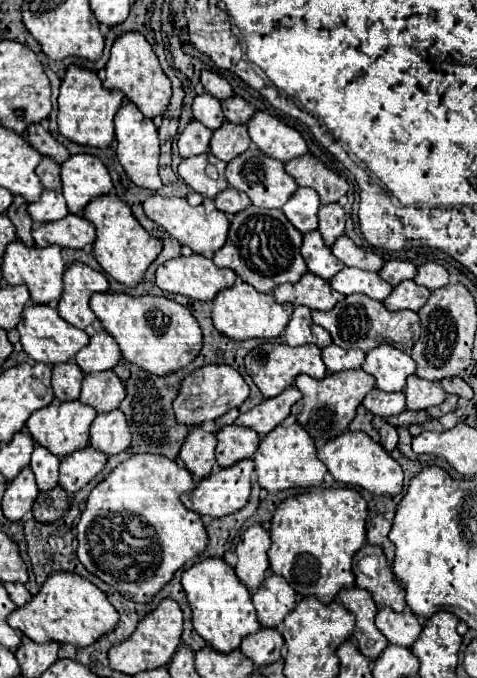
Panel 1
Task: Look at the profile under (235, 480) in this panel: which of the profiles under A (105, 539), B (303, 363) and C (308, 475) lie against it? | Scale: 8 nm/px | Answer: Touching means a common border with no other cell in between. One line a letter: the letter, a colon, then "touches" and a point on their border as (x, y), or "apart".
A: touches (187, 507)
B: apart
C: touches (254, 467)

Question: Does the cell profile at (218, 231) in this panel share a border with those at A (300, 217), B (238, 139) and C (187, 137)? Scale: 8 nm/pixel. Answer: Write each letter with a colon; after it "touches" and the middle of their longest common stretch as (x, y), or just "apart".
A: apart
B: apart
C: apart

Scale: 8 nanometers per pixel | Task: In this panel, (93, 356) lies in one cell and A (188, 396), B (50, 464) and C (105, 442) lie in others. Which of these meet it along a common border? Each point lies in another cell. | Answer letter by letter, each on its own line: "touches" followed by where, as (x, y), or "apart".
A: apart
B: apart
C: apart

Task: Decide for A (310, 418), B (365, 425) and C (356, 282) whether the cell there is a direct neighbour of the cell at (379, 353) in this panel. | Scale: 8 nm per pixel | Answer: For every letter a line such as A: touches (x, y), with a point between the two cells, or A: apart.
A: touches (369, 375)
B: apart
C: apart

